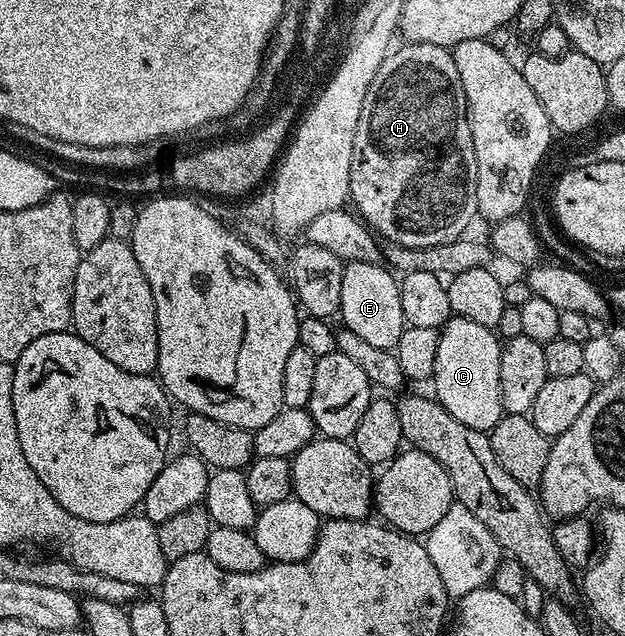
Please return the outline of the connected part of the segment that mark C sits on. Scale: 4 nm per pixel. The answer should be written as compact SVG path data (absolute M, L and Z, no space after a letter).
M454 316L440 329L436 366L432 377L433 395L438 403L464 426L489 433L503 418L500 398L500 358L502 344L489 328L480 322L468 322L468 318Z

